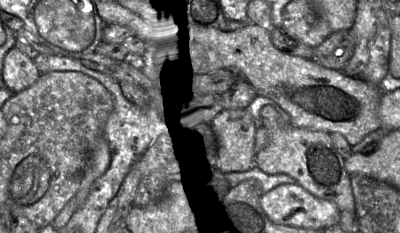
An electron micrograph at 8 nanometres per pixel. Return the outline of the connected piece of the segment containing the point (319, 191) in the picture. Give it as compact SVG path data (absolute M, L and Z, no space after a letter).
M271 105L261 109L262 127L267 130L268 141L256 154L257 166L266 174L286 174L315 197L337 205L340 212L355 212L355 201L350 175L345 169L345 159L335 148L330 134L291 125Z

